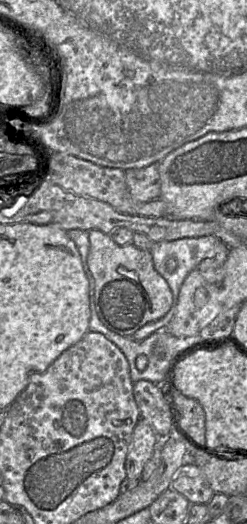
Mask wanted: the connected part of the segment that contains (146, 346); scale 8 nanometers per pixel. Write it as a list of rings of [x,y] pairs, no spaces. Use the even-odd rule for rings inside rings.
[[[85,274],[88,282],[89,288],[91,288],[91,301],[89,301],[89,308],[90,308],[90,320],[89,320],[89,332],[99,332],[103,334],[108,340],[113,342],[124,354],[126,357],[129,370],[130,370],[130,377],[133,382],[137,382],[139,380],[147,380],[154,384],[162,384],[168,383],[170,380],[169,372],[171,365],[174,359],[188,349],[193,344],[199,342],[202,338],[199,335],[179,338],[171,335],[168,333],[164,328],[158,329],[156,332],[152,333],[149,337],[145,338],[144,340],[137,341],[132,339],[131,337],[126,337],[119,335],[107,327],[105,327],[102,322],[99,320],[96,305],[95,305],[95,281],[93,275]],[[144,355],[147,358],[147,366],[143,371],[140,371],[136,368],[135,360],[137,356]]]

